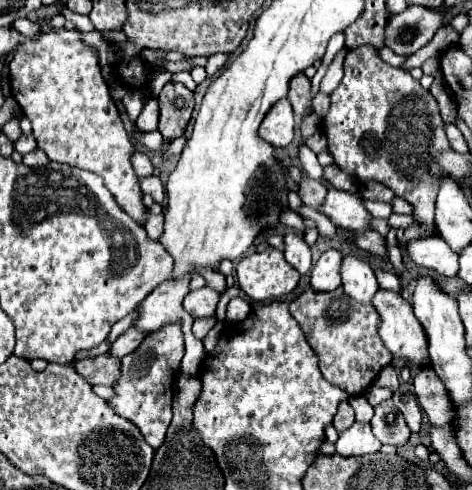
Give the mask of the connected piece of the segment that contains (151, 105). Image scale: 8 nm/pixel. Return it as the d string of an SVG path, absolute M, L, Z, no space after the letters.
M150 98L150 100L144 104L144 110L142 110L142 114L138 116L136 126L138 126L140 132L158 130L158 102L156 102L156 98Z

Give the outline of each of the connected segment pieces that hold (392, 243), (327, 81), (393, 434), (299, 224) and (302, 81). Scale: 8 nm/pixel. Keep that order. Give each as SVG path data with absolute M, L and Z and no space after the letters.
M387 235L386 240L388 242L387 244L388 244L389 260L393 263L398 272L401 274L402 271L405 269L405 266L402 260L401 252L397 247L396 235Z
M342 48L342 50L334 56L334 60L330 62L330 66L328 66L328 70L326 70L324 78L322 78L320 92L330 94L332 90L336 90L336 86L340 84L340 78L342 78L342 62L344 62L344 56L346 56L346 54L348 54L348 50Z
M384 400L374 408L374 418L372 418L372 432L382 444L394 444L402 446L410 438L410 430L404 422L404 416L400 410L392 404L392 400Z
M292 208L284 210L280 216L282 216L282 218L280 218L280 222L282 222L284 226L290 226L297 229L301 233L305 233L306 226L303 223L302 217L297 212L293 211Z
M296 74L290 80L290 90L288 90L288 100L296 116L300 116L306 110L308 98L310 98L310 80L304 74Z

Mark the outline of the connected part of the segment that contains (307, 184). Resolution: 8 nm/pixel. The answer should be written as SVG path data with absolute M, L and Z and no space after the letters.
M302 176L302 180L298 182L298 196L302 198L304 204L312 206L314 210L316 206L320 206L320 202L324 202L324 194L326 194L326 188L318 180Z

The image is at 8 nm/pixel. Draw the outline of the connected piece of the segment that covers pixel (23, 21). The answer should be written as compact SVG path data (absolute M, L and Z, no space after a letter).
M19 18L17 19L13 26L18 30L21 34L26 37L32 38L38 35L40 32L39 26L36 23L29 21L27 18Z

